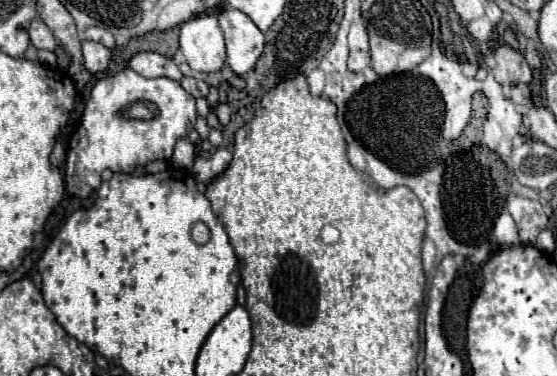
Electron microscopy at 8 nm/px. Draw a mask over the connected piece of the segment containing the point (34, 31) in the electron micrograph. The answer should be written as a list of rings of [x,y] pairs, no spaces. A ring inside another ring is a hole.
[[[34,18],[32,24],[30,24],[30,40],[36,48],[44,48],[44,50],[54,50],[58,44],[56,44],[56,38],[52,36],[50,28],[40,20],[40,18]]]

